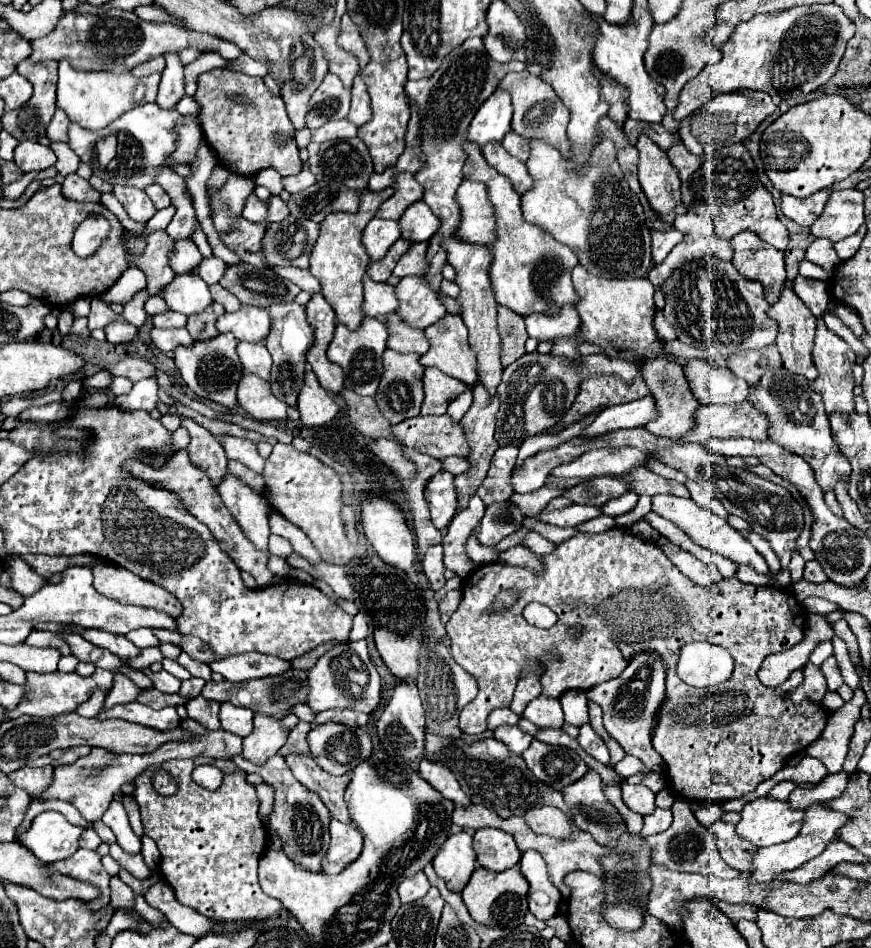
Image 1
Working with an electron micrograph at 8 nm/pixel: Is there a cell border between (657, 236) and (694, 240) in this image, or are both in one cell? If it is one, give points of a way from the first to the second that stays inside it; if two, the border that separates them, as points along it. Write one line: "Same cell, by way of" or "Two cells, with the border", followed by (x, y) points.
Two cells, with the border (653, 265), (659, 266), (663, 263), (667, 255), (670, 255), (673, 247), (683, 242), (684, 233), (672, 227)

